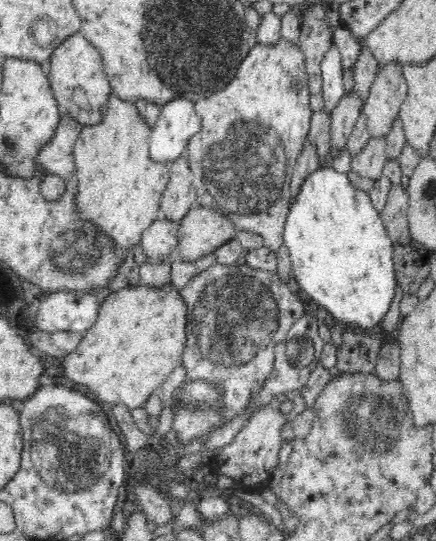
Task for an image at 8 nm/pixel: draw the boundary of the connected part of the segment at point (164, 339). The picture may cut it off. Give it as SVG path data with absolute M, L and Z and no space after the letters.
M173 284L161 289L138 285L112 292L101 304L95 325L83 334L77 348L62 358L64 381L71 386L87 386L91 394L97 395L97 402L107 402L111 406L124 404L129 411L144 407L149 397L158 391L173 369L182 362L188 307L180 295L180 290L175 289Z

